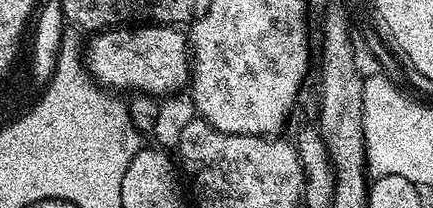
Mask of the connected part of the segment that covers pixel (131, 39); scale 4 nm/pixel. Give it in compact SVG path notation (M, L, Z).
M138 24L133 28L98 32L91 38L94 39L88 42L88 69L103 87L167 96L185 87L191 77L192 58L188 53L188 38L181 29Z

